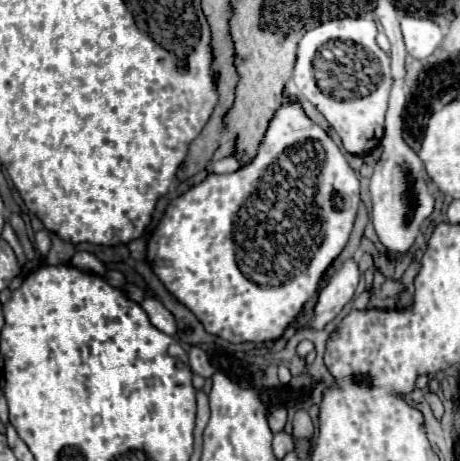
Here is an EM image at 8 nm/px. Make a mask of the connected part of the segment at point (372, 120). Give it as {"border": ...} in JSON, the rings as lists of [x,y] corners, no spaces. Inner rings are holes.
{"border":[[[346,17],[346,19],[326,21],[318,27],[310,29],[298,45],[298,61],[296,61],[296,67],[294,67],[292,83],[300,91],[300,95],[304,99],[308,99],[326,117],[326,121],[332,125],[332,129],[340,135],[342,145],[348,153],[366,155],[380,145],[380,139],[384,135],[384,115],[386,115],[388,91],[390,91],[390,75],[386,75],[386,67],[382,67],[382,65],[386,65],[384,63],[386,59],[388,57],[384,55],[384,51],[376,45],[376,25],[374,25],[374,21],[372,19],[362,19],[362,17],[358,17],[358,19]],[[342,59],[358,59],[358,61],[366,59],[366,61],[372,61],[372,65],[366,67],[366,65],[350,63],[350,61],[348,61],[348,65],[344,65]]]}

